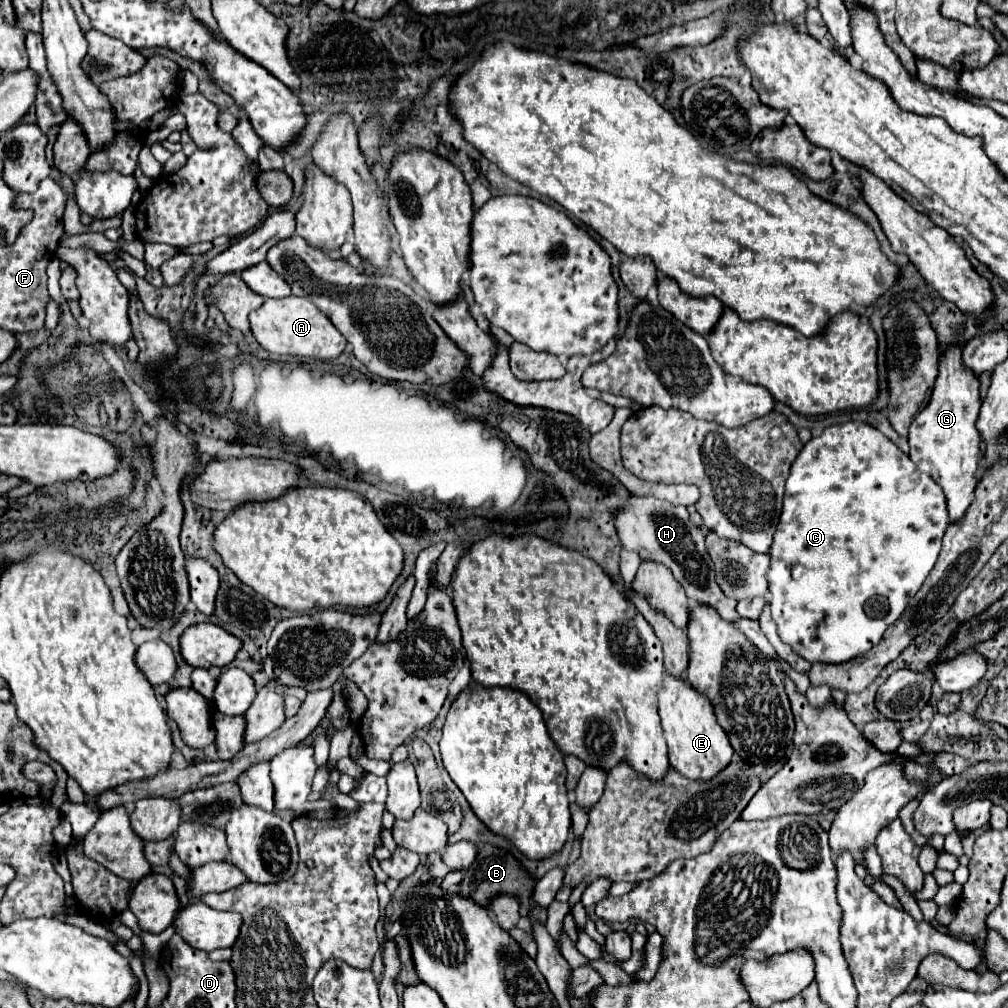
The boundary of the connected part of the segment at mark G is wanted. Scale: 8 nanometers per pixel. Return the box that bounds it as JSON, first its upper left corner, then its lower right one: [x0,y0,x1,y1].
[909,346,981,524]

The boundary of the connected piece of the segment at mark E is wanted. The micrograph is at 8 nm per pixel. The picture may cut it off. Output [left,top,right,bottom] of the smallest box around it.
[659,674,733,782]

